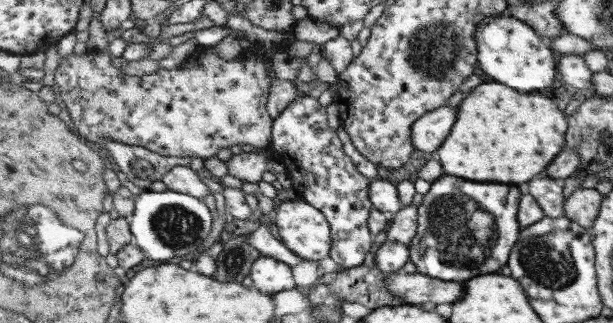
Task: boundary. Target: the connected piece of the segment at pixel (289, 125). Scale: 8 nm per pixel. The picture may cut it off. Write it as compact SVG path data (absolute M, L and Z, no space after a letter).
M308 94L297 98L274 120L271 150L274 160L281 162L288 172L293 182L293 190L301 199L321 210L331 223L333 244L330 258L347 269L363 264L369 250L373 248L373 235L368 225L374 208L369 198L369 187L373 180L363 176L353 164L353 160L345 154L339 136L329 128L327 108L321 106L317 98L311 98Z

